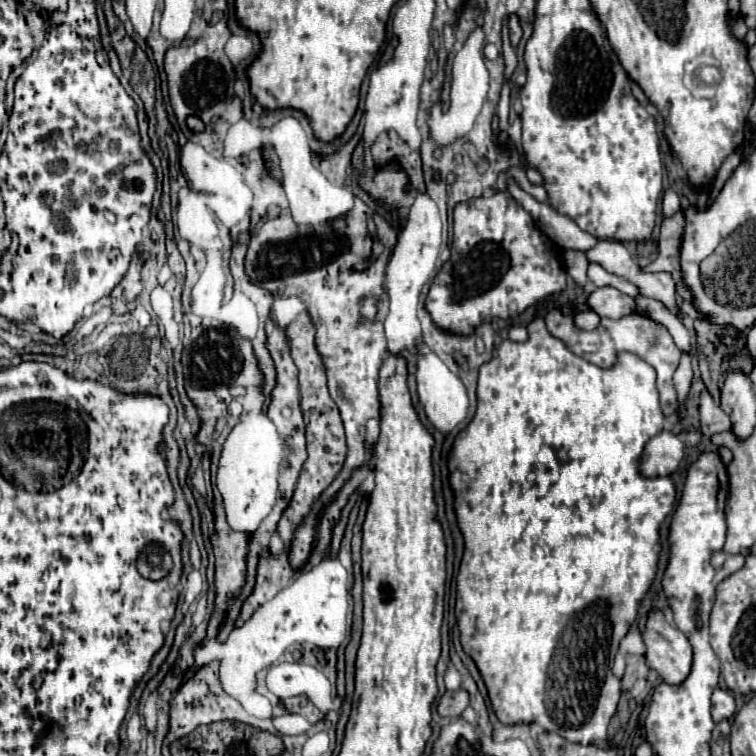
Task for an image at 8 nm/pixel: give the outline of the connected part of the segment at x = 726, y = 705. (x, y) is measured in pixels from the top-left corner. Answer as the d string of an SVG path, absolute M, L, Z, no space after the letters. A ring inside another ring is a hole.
M716 689L712 693L712 711L710 711L714 723L718 723L722 719L730 719L734 715L734 711L736 711L734 697L724 689Z

